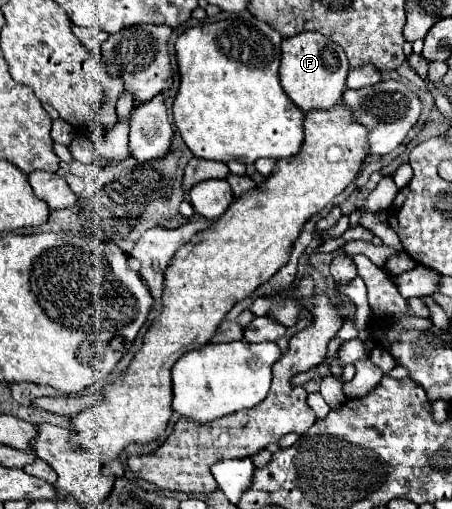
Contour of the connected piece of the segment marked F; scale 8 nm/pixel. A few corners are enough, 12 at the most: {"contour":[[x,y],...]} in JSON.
{"contour":[[309,31],[283,39],[281,87],[303,113],[341,101],[349,63]]}

